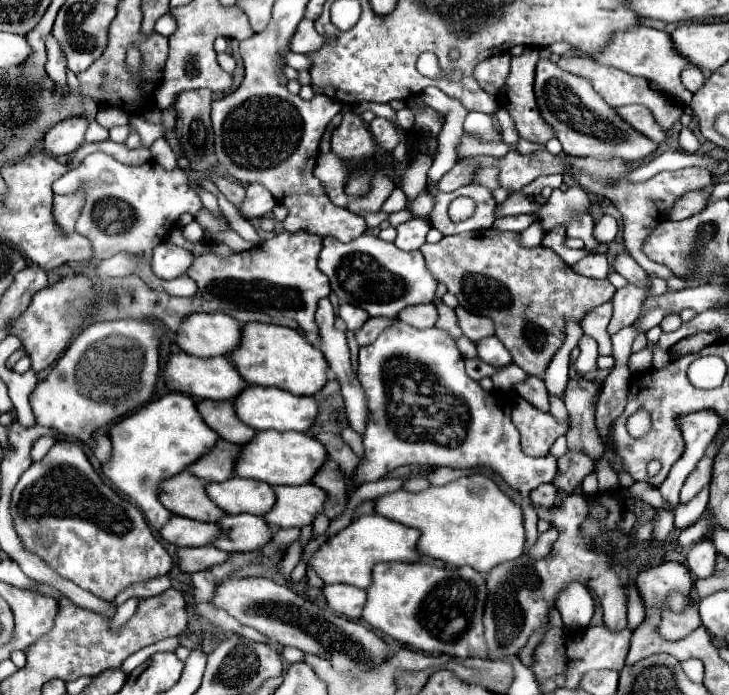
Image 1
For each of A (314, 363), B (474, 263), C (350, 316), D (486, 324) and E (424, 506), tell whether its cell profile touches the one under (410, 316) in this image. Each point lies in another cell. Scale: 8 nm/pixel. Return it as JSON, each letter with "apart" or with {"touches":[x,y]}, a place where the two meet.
{"A":"apart","B":"apart","C":"apart","D":"apart","E":"apart"}

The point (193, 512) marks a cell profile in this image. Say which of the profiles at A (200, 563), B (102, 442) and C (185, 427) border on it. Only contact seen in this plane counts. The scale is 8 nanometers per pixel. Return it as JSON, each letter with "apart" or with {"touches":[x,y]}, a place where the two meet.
{"A":"apart","B":"apart","C":{"touches":[158,492]}}

